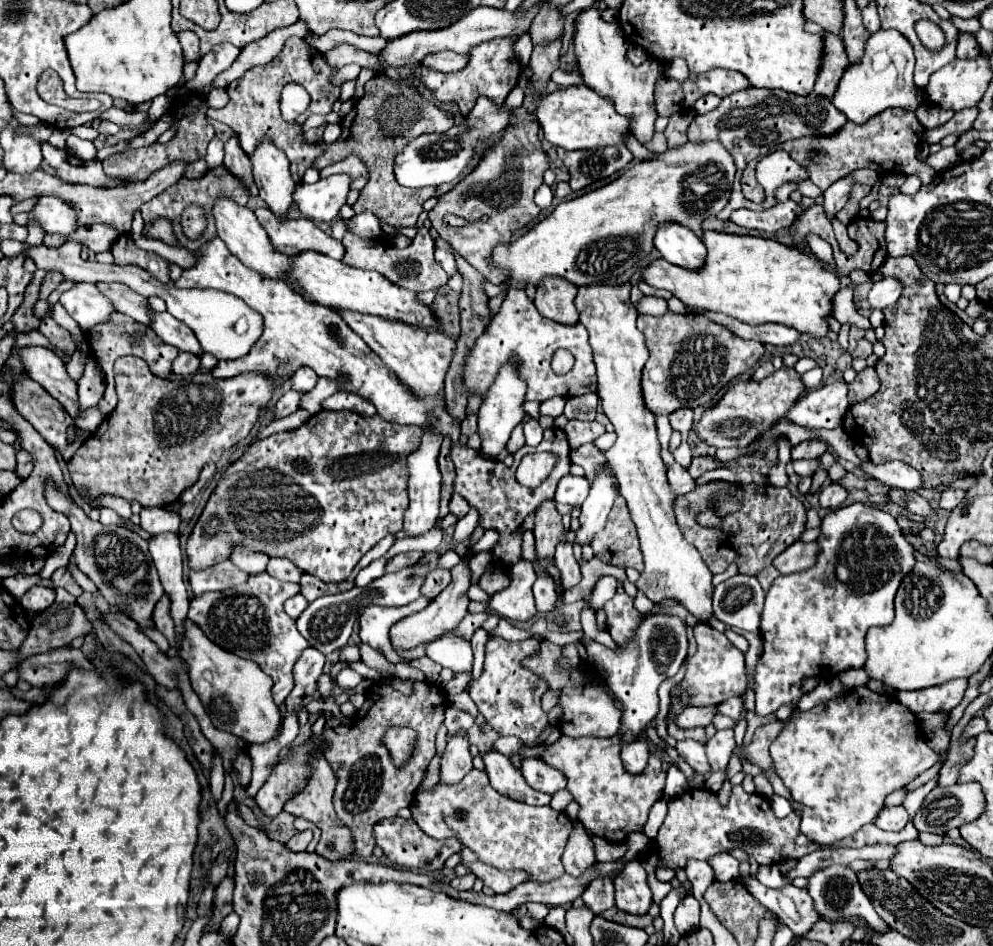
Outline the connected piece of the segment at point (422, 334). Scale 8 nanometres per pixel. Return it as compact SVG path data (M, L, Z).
M339 311L343 319L349 323L349 327L383 359L383 363L389 367L389 371L415 395L417 399L437 397L443 389L445 373L451 363L455 339L445 337L435 331L415 329L403 323L393 323L375 315L361 315L353 311Z

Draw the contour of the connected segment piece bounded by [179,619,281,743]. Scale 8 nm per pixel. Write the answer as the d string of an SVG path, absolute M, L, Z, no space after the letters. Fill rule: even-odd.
M191 619L183 621L183 629L185 631L179 655L189 665L193 691L199 695L213 725L221 731L241 737L247 743L265 743L273 739L277 735L277 727L281 725L281 713L271 697L273 681L269 679L269 675L263 673L257 663L211 643L199 629L199 625Z

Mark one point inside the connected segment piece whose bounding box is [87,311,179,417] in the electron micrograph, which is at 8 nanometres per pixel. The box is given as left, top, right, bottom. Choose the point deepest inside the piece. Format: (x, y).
(121, 335)

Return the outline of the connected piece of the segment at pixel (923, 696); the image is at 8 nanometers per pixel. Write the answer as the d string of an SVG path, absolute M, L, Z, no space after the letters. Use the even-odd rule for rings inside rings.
M953 679L953 683L943 683L941 687L929 687L919 691L897 691L895 697L899 703L909 707L913 713L937 713L937 711L951 711L963 699L967 689L965 679Z

